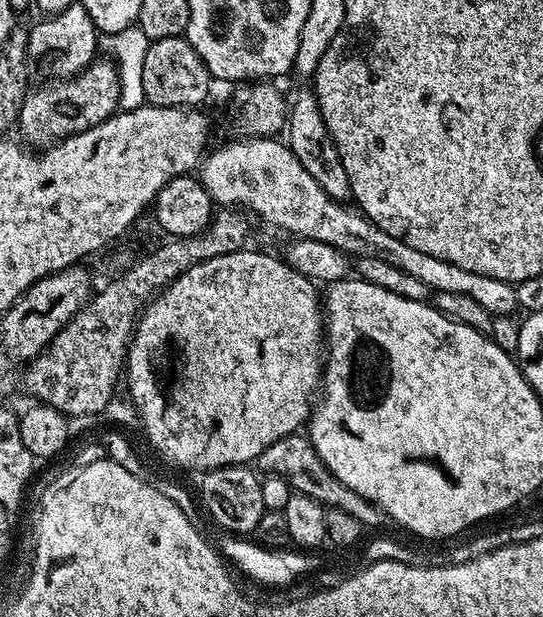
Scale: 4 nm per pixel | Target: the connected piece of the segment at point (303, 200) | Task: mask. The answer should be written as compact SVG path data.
M278 137L231 141L235 142L227 142L215 151L212 149L201 162L201 181L212 203L223 208L242 208L252 215L255 213L257 217L288 230L288 235L321 240L321 244L336 246L349 256L353 253L359 258L389 260L389 264L401 268L401 272L410 272L435 294L458 292L472 296L492 316L512 315L513 310L518 309L516 287L512 283L465 272L465 268L457 268L457 264L449 264L449 260L428 256L426 252L405 244L405 240L397 240L397 236L389 236L389 232L377 228L377 224L370 222L366 214L354 205L330 198L325 188L321 188L305 168L301 168L301 160L297 160L297 156L293 156L290 148Z

